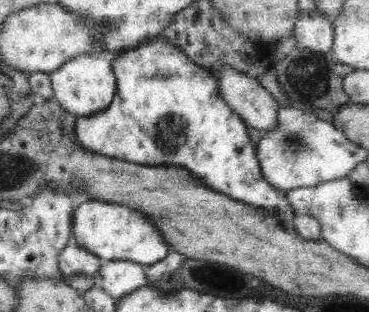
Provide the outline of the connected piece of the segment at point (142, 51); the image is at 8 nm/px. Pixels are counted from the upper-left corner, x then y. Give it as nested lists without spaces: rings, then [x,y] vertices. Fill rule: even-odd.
[[[166,40],[144,44],[111,59],[117,81],[117,96],[98,115],[78,117],[76,139],[84,149],[142,165],[176,164],[188,168],[196,178],[220,195],[245,204],[268,209],[274,218],[286,222],[295,217],[286,192],[268,184],[261,173],[255,146],[250,144],[248,125],[220,96],[217,78],[195,64],[180,49]]]

